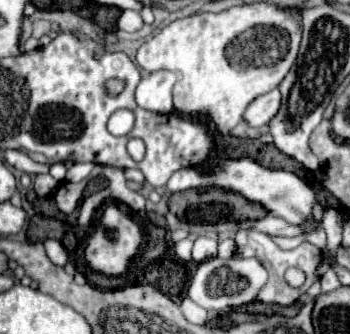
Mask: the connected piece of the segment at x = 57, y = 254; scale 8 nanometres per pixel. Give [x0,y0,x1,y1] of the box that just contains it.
[44,240,68,266]

